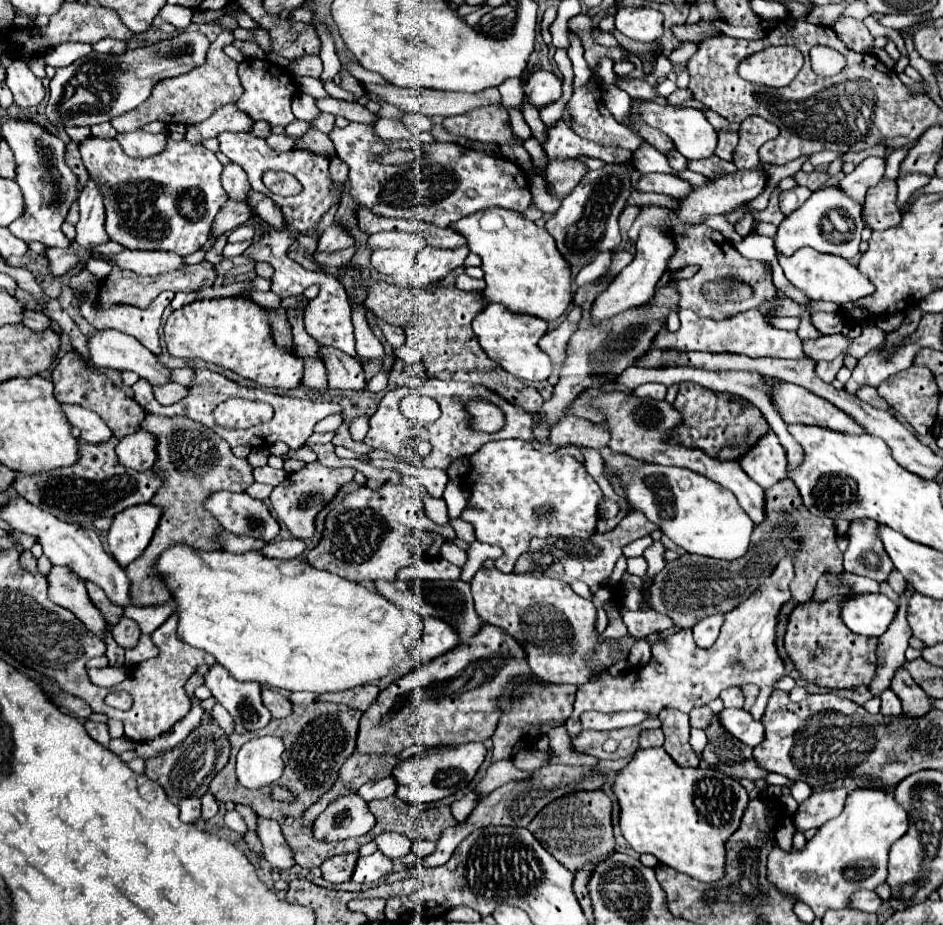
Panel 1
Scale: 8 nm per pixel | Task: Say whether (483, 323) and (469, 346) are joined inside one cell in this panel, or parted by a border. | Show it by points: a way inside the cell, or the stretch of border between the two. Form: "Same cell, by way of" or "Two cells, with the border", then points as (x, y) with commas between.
Two cells, with the border (484, 304), (482, 311), (479, 311), (479, 314), (472, 320), (473, 331), (483, 351), (497, 365), (500, 365), (511, 375), (526, 383), (537, 385)

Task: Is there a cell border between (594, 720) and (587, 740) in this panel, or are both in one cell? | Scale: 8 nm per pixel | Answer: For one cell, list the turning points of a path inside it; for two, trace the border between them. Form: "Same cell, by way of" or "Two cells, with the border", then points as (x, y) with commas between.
Two cells, with the border (582, 730), (612, 731), (613, 729), (635, 727), (635, 725), (640, 725), (649, 717)

